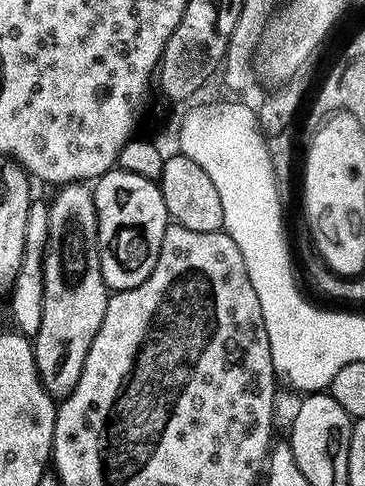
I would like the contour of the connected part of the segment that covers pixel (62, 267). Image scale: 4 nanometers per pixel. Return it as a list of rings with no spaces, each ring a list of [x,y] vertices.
[[[88,184],[62,185],[49,207],[49,242],[45,244],[41,326],[32,342],[43,387],[54,399],[64,399],[79,383],[87,351],[103,323],[111,290],[105,286],[97,250],[97,212]]]

